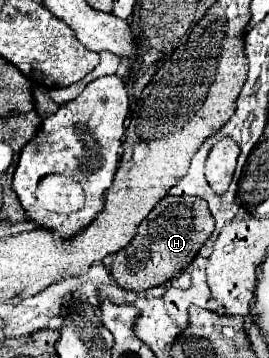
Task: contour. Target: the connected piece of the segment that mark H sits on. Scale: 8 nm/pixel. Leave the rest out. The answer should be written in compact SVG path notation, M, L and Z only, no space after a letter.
M167 195L137 227L133 241L119 253L113 253L111 275L121 289L147 291L177 277L185 265L189 265L199 253L201 245L211 237L215 221L209 213L207 201L199 197L173 197Z

